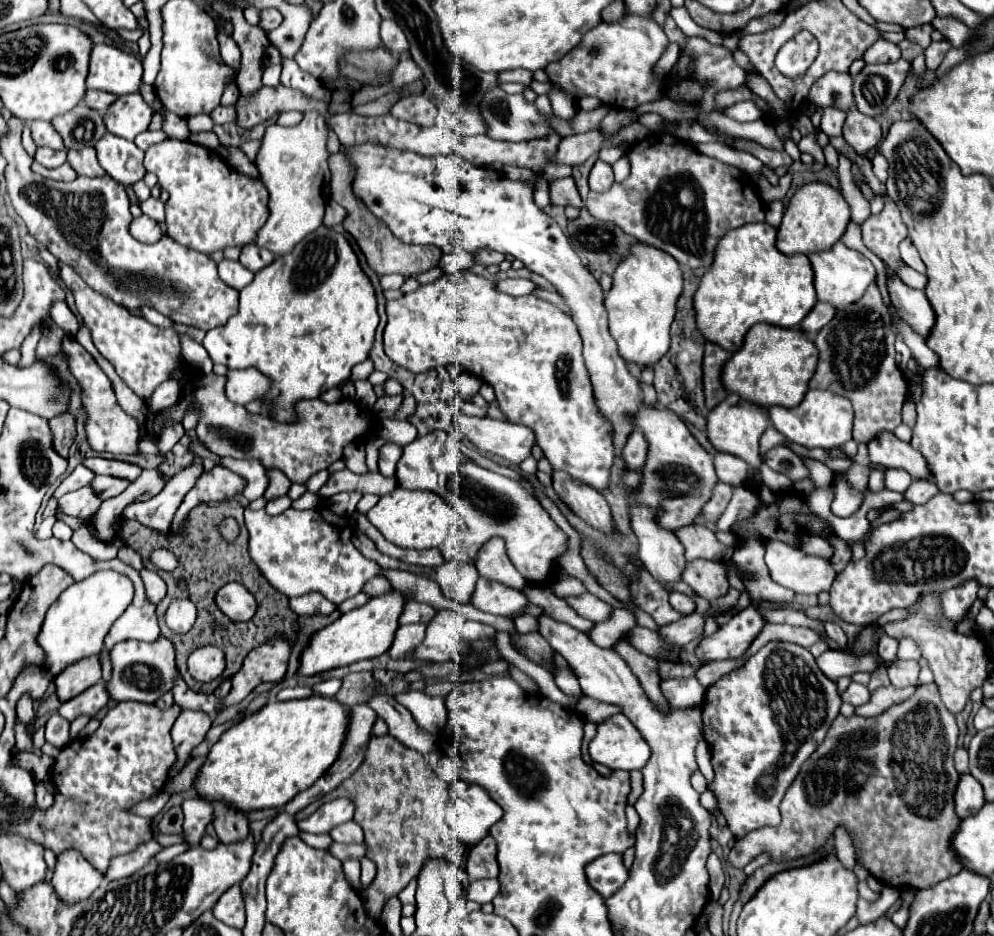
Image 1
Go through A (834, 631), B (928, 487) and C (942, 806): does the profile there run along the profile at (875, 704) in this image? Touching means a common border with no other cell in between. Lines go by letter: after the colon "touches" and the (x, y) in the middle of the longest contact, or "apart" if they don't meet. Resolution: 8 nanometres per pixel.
A: apart
B: apart
C: touches (889, 707)

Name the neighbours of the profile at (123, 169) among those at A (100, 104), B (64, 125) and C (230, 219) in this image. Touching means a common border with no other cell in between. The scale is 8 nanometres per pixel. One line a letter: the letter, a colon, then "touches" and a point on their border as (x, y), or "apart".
A: apart
B: touches (100, 139)
C: touches (143, 161)

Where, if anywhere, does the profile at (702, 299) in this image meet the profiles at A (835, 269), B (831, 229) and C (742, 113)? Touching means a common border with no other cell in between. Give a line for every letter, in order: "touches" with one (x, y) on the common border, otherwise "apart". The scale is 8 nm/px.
A: touches (811, 277)
B: touches (782, 252)
C: apart

